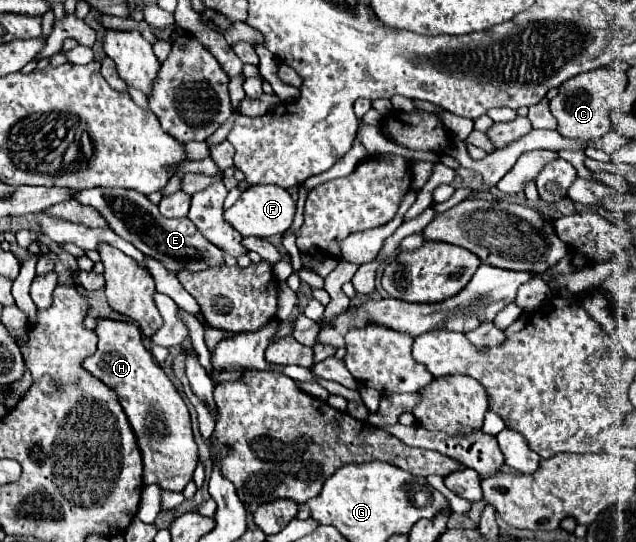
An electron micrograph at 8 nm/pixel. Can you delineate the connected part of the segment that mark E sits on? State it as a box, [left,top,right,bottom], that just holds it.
[73,188,225,272]

